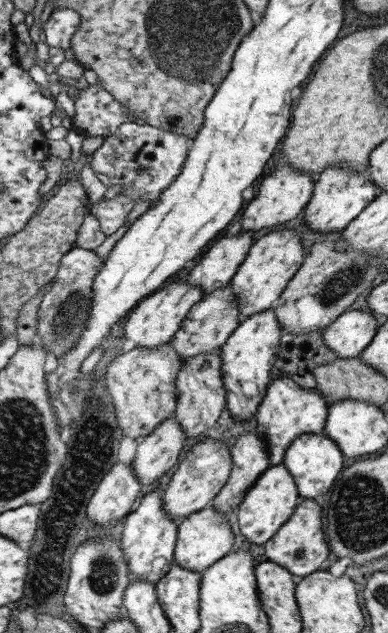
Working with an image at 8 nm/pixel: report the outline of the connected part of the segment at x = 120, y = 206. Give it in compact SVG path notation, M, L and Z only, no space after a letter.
M115 195L109 199L101 197L89 206L89 213L99 221L101 232L108 237L124 223L133 205L134 200L125 195Z

